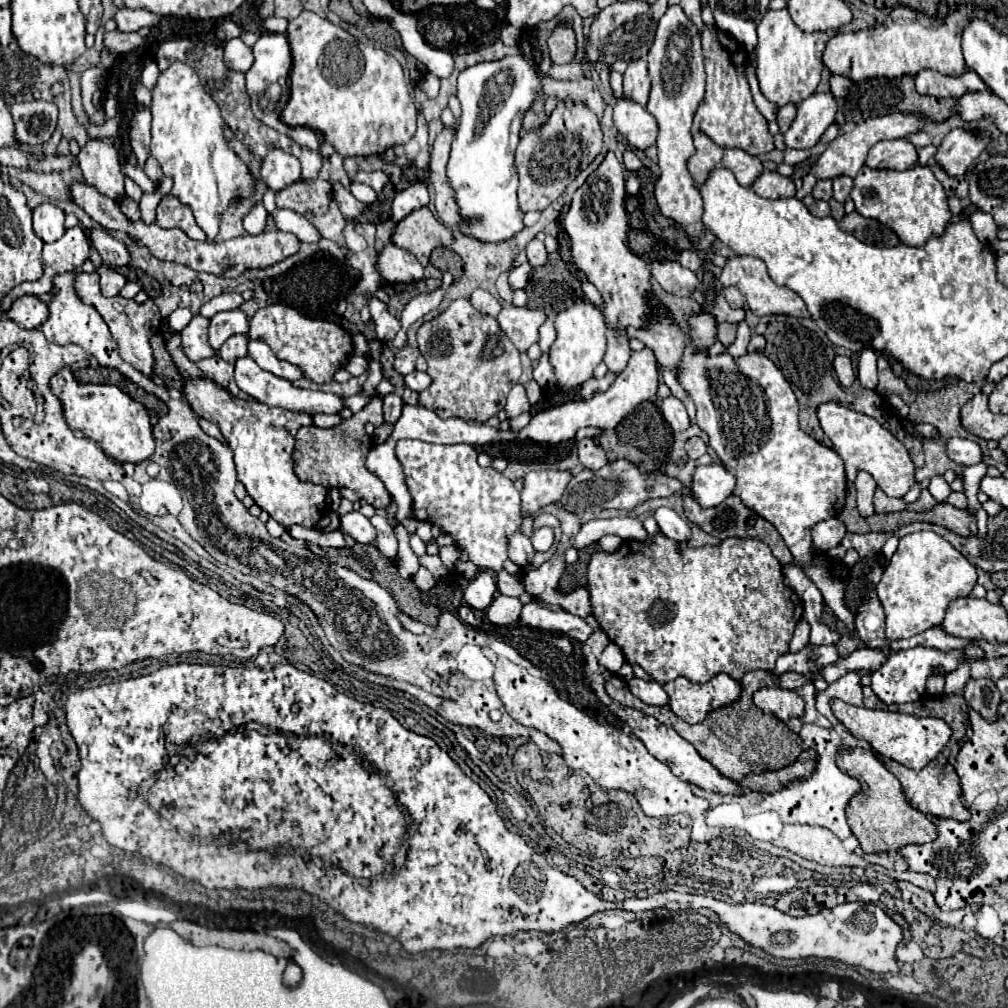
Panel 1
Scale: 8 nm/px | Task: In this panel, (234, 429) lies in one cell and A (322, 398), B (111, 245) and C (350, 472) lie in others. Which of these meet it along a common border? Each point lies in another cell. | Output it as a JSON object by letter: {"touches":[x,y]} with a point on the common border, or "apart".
{"A":{"touches":[282,407]},"B":"apart","C":{"touches":[292,462]}}

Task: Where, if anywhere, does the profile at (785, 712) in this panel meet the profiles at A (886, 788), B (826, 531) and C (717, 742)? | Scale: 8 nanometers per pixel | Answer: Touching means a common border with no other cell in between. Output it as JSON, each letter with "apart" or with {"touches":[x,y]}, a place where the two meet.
{"A":"apart","B":"apart","C":{"touches":[761,709]}}

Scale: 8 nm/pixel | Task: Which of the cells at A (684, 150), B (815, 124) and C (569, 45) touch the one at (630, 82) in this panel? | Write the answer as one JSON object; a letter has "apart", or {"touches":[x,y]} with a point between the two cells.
{"A":{"touches":[649,80]},"B":"apart","C":"apart"}

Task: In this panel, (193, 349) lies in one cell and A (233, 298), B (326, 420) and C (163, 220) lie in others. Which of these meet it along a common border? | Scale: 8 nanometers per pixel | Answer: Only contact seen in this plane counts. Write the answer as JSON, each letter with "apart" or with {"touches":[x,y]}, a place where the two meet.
{"A":{"touches":[204,316]},"B":"apart","C":"apart"}

